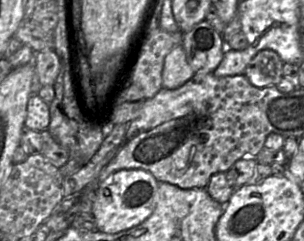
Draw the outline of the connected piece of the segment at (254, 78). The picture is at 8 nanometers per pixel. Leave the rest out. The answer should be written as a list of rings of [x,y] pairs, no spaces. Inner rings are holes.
[[[264,49],[249,62],[243,75],[257,88],[276,86],[283,78],[283,65],[278,53]]]

